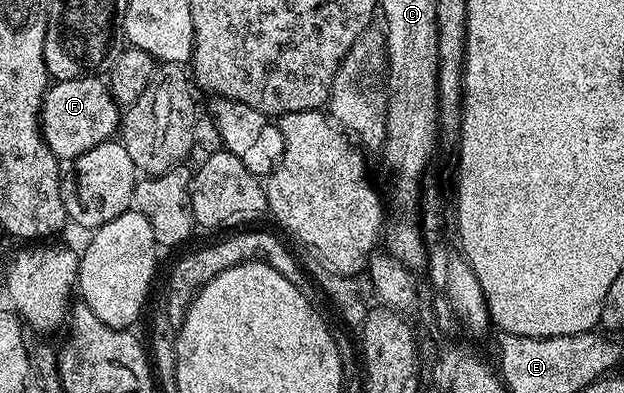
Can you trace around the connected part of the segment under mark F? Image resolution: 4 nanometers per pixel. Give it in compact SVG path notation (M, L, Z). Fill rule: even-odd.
M95 76L74 78L48 85L39 110L39 125L49 148L60 160L76 160L102 142L116 137L121 126L121 107L113 100L106 81Z

